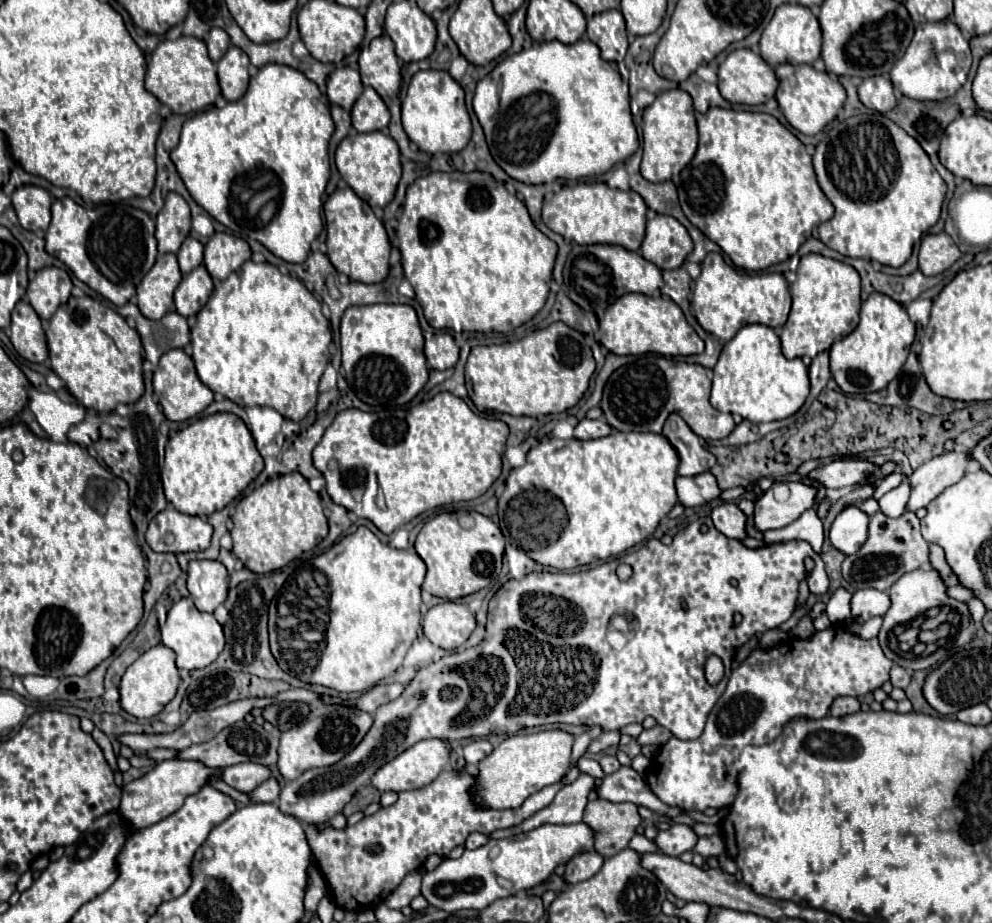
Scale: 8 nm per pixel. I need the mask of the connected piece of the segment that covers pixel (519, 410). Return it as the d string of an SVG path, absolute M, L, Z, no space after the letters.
M555 322L515 342L471 348L465 380L469 398L481 412L537 416L539 412L559 414L575 406L589 388L594 372L595 358L583 334L565 322Z

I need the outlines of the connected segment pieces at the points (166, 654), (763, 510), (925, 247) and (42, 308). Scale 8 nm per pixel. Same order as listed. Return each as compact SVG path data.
M157 644L155 648L141 654L123 674L119 684L120 705L125 712L135 718L151 718L159 714L167 702L173 700L177 686L181 682L179 670L175 666L175 654L165 644Z
M777 482L773 484L773 488L769 488L763 498L759 498L755 502L755 512L753 512L753 526L759 530L759 532L767 532L767 530L777 530L777 528L785 528L787 524L791 524L793 520L797 520L807 508L811 508L815 504L815 488L805 484L805 482L781 482L783 486L787 486L789 490L789 498L787 500L775 500L775 486Z
M945 232L927 234L919 248L919 270L925 276L935 276L947 270L961 256L953 238Z
M47 266L41 268L29 282L27 298L35 308L35 312L43 320L49 320L55 314L55 310L67 302L67 298L71 296L71 288L73 284L67 270L57 266Z

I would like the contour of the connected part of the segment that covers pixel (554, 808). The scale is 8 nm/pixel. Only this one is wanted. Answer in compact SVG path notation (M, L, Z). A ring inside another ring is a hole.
M581 774L573 784L563 786L557 792L557 796L553 798L553 802L549 806L545 806L543 810L539 810L535 816L527 818L519 826L495 830L487 836L491 839L505 839L513 834L519 834L519 832L533 830L541 824L575 824L583 816L583 810L587 804L587 794L593 786L595 786L595 780L589 774Z

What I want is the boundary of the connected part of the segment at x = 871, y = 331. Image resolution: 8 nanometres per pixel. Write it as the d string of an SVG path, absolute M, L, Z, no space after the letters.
M871 294L861 304L861 320L857 328L843 340L835 342L831 354L831 374L839 388L847 394L867 394L883 390L901 370L915 338L915 324L905 308L885 294Z

